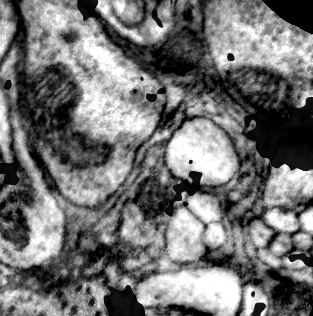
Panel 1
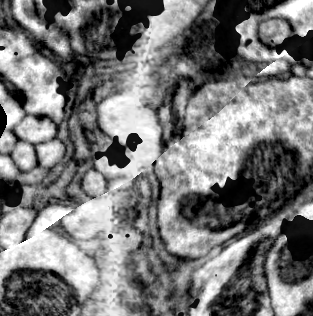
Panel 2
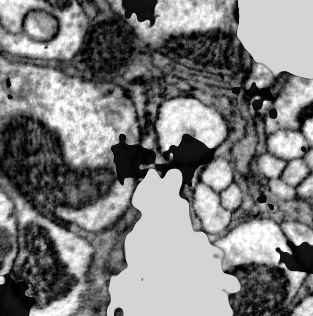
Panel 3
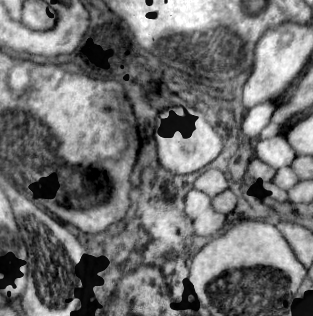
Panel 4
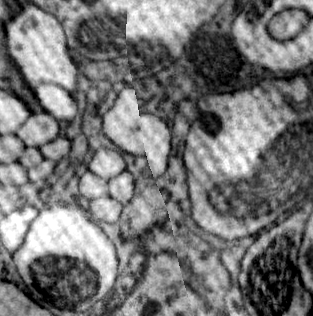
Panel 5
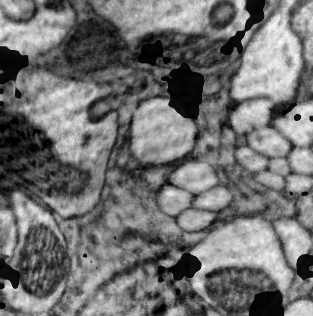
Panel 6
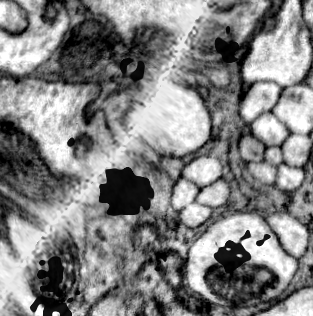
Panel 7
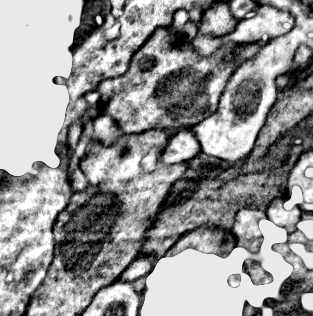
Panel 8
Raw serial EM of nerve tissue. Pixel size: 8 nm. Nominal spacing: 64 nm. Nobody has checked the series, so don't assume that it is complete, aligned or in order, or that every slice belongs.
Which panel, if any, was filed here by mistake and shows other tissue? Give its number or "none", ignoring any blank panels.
8

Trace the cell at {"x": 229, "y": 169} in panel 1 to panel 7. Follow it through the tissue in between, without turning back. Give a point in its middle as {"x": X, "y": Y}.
{"x": 172, "y": 119}

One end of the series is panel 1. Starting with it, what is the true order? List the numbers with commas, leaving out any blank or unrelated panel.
1, 2, 3, 4, 5, 6, 7

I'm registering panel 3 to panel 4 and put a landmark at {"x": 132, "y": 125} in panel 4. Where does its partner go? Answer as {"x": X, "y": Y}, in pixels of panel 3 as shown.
{"x": 128, "y": 123}

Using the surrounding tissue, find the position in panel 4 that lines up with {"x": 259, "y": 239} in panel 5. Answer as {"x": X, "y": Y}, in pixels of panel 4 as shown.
{"x": 56, "y": 225}

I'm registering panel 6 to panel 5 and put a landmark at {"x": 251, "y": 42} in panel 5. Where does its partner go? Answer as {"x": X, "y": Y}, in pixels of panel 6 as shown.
{"x": 60, "y": 30}

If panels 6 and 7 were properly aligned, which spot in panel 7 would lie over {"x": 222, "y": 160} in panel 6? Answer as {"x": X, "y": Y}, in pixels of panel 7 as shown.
{"x": 233, "y": 153}

